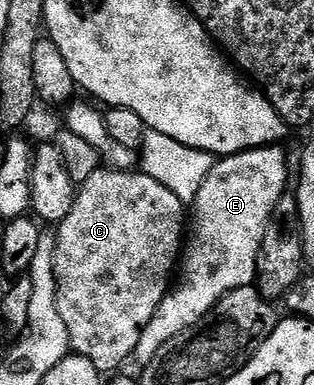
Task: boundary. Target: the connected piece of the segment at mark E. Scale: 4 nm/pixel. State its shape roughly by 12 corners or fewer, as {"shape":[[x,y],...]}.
{"shape":[[282,146],[215,163],[192,235],[133,354],[150,364],[257,281],[287,195]]}

